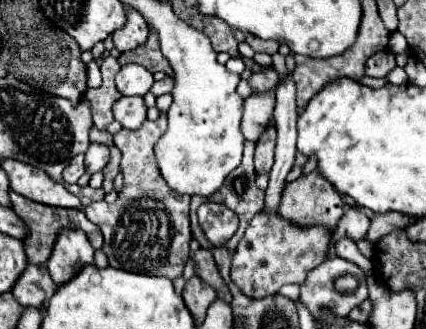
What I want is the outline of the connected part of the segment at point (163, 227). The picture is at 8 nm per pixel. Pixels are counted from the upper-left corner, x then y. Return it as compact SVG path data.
M161 113L159 121L145 121L143 127L137 130L128 130L123 128L113 135L113 143L123 153L121 159L121 173L123 173L123 189L117 197L117 201L109 205L89 205L87 207L87 217L95 225L99 225L105 243L103 251L109 259L111 267L121 267L125 271L133 273L143 273L143 275L163 275L169 277L171 281L183 275L185 263L189 259L189 241L191 241L191 229L189 229L189 197L173 193L165 179L159 177L159 167L155 159L155 145L163 137L167 129L167 115Z

